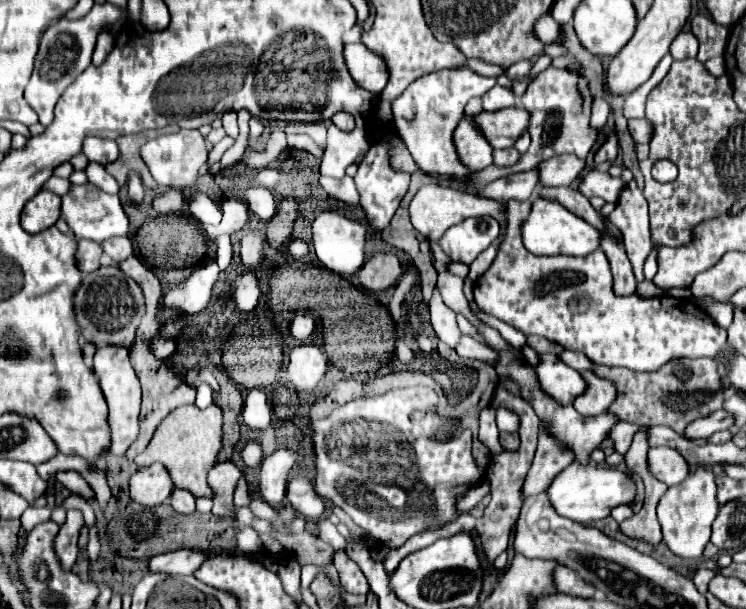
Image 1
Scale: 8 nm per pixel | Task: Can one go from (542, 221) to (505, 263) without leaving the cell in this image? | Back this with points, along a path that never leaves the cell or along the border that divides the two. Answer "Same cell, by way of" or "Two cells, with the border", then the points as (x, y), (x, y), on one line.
Two cells, with the border (531, 201), (529, 216), (527, 220), (524, 220), (520, 228), (522, 244), (524, 244), (526, 250), (529, 250), (536, 256), (585, 256)

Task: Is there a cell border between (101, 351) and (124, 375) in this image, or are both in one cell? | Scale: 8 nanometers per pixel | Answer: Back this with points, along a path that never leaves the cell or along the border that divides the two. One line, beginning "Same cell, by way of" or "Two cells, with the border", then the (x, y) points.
Same cell, by way of (120, 372)

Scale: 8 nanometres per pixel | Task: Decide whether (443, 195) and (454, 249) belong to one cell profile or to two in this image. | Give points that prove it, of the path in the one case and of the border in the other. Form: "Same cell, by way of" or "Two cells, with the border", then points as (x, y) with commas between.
Two cells, with the border (437, 243), (448, 231), (448, 228), (461, 224), (465, 219), (471, 217), (492, 215), (493, 218), (498, 220), (501, 231)

